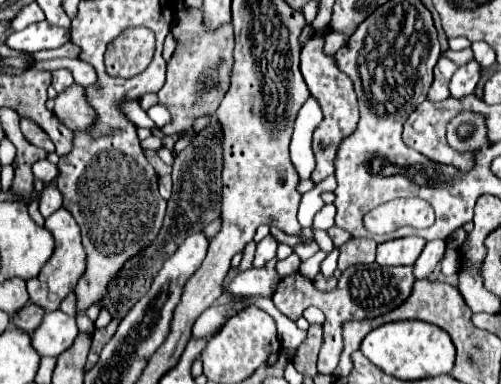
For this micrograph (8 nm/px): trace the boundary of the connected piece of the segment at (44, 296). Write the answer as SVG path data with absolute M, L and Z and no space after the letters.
M60 207L58 211L54 211L48 219L46 219L46 229L54 235L56 239L56 249L54 249L54 255L46 261L46 265L42 267L42 271L38 273L38 277L34 279L28 279L28 293L30 293L30 303L34 305L42 305L46 311L52 311L52 309L58 309L60 301L70 293L74 291L78 279L84 275L86 271L86 253L84 253L84 247L80 243L80 227L78 223L74 221L74 217L64 209Z

